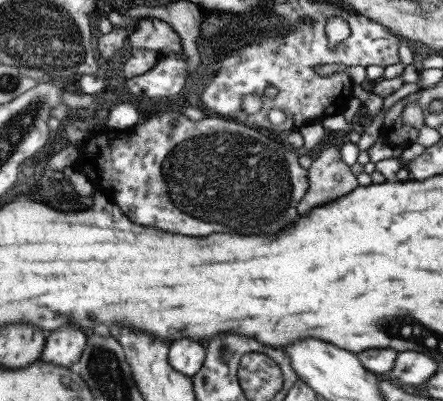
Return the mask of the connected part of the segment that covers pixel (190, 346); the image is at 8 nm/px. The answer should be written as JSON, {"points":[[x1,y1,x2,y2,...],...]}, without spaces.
{"points":[[183,338,173,344,170,359,179,372,194,377,205,366,207,356,207,348,201,342]]}

